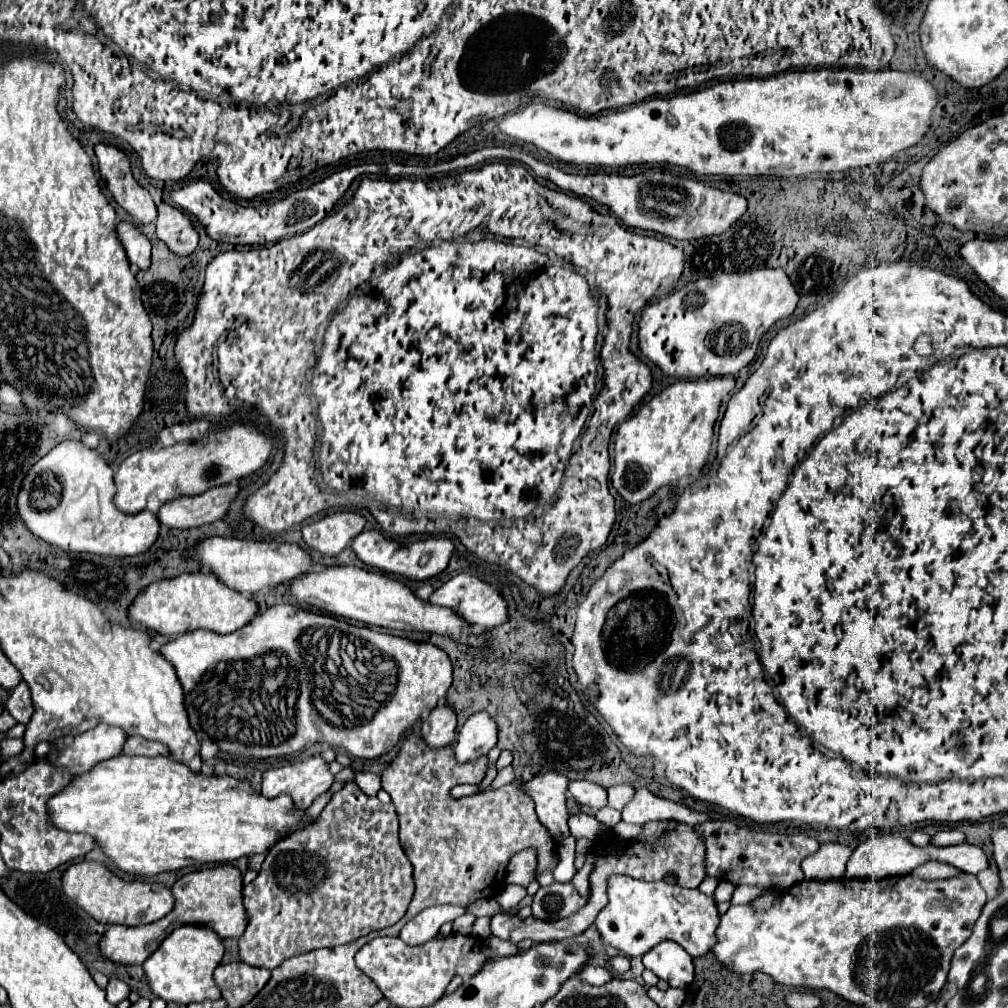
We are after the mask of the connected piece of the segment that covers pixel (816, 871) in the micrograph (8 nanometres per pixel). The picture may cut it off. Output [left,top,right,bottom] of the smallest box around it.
[800,843,852,881]

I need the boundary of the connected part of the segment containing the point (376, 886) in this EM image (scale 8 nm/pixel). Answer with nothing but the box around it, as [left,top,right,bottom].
[240,781,414,969]

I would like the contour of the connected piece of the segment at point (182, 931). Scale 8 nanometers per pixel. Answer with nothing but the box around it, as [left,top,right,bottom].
[144,925,224,1003]

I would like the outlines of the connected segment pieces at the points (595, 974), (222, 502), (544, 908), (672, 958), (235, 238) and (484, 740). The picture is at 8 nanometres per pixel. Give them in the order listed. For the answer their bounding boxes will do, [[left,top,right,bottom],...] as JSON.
[[578,965,612,985],[158,483,240,529],[532,881,586,921],[642,941,694,987],[168,165,368,245],[454,713,498,763]]

